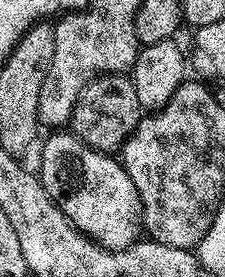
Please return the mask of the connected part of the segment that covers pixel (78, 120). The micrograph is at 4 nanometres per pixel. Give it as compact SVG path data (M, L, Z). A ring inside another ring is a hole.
M103 74L100 78L88 82L75 100L71 130L83 145L98 150L100 154L113 156L135 132L142 117L143 111L139 104L139 96L135 96L132 77L125 74Z

